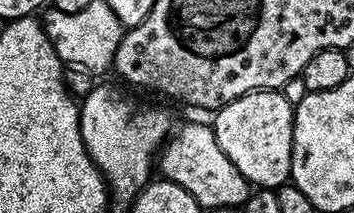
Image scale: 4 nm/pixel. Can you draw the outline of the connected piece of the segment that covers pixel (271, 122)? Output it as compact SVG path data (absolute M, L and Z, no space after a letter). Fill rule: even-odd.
M278 90L249 92L217 109L218 117L212 120L220 150L251 185L262 190L276 190L290 180L294 109L282 95Z

